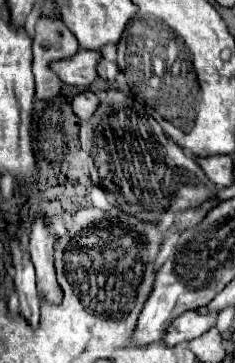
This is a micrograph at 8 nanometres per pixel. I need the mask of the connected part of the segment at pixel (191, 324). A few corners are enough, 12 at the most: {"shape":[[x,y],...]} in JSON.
{"shape":[[187,310],[167,328],[165,342],[175,346],[205,334],[217,314]]}

